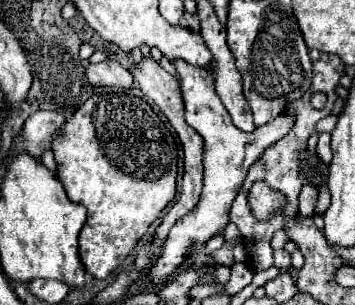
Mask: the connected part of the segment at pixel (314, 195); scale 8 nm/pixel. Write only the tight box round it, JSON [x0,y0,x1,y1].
[299,184,318,217]

